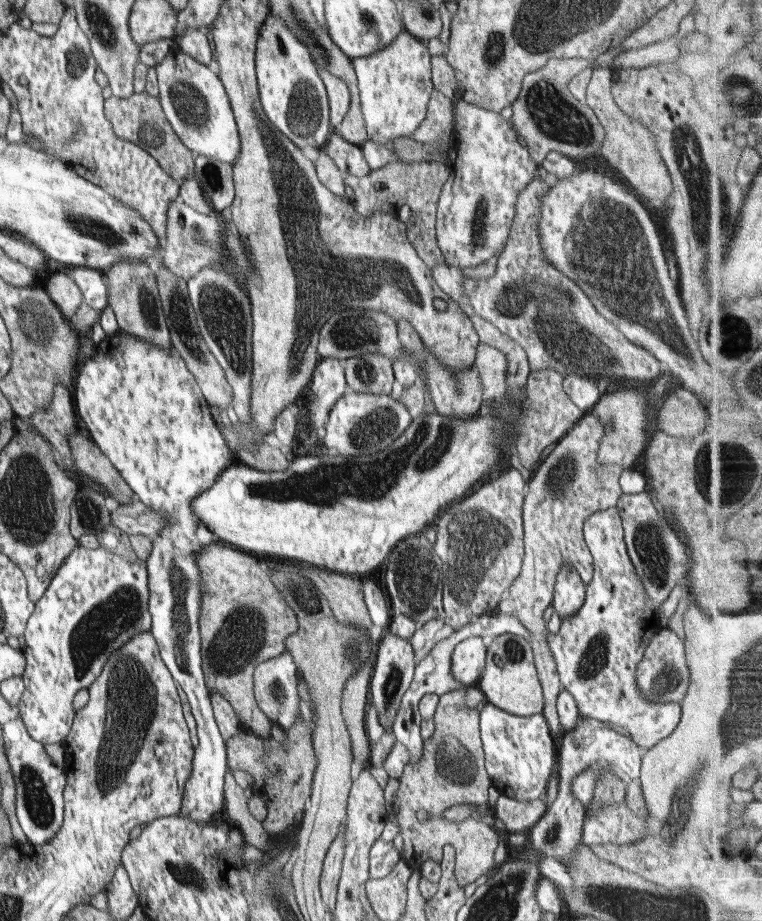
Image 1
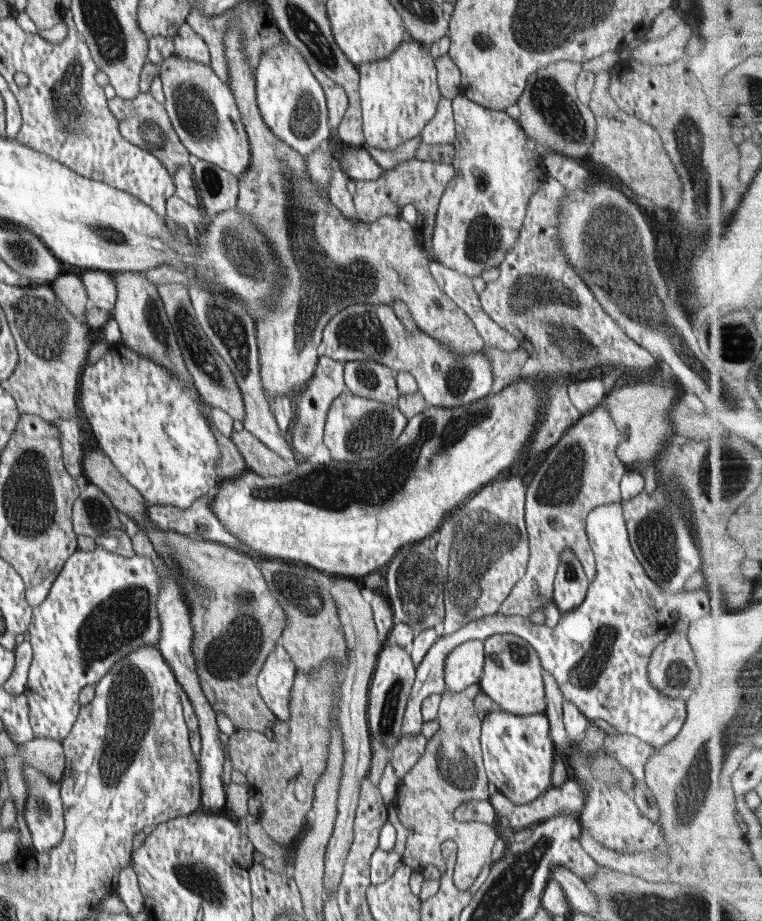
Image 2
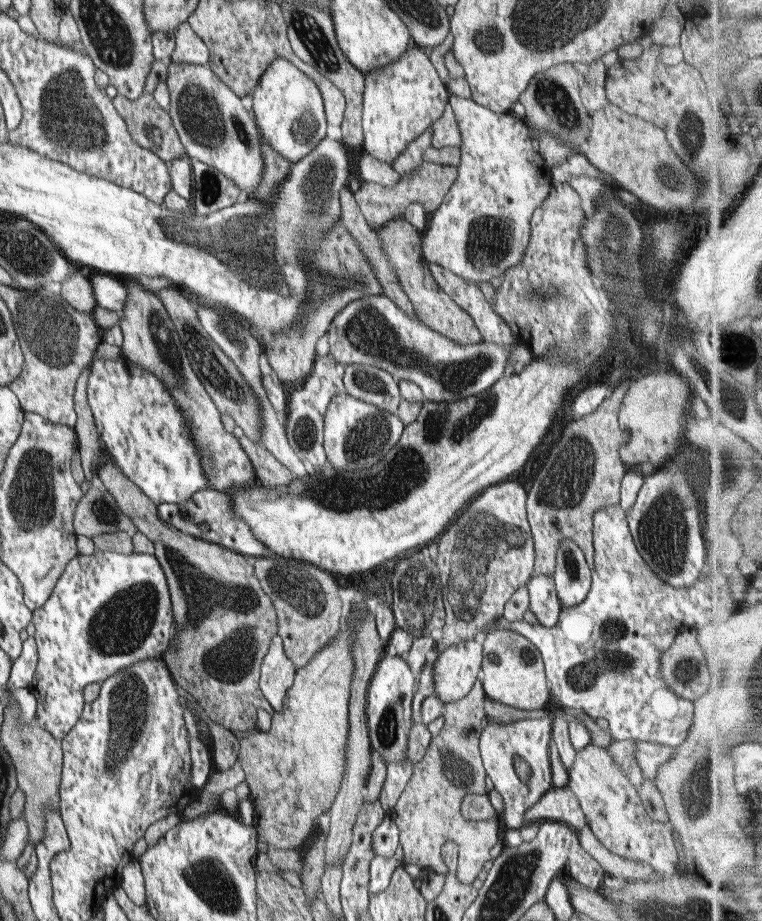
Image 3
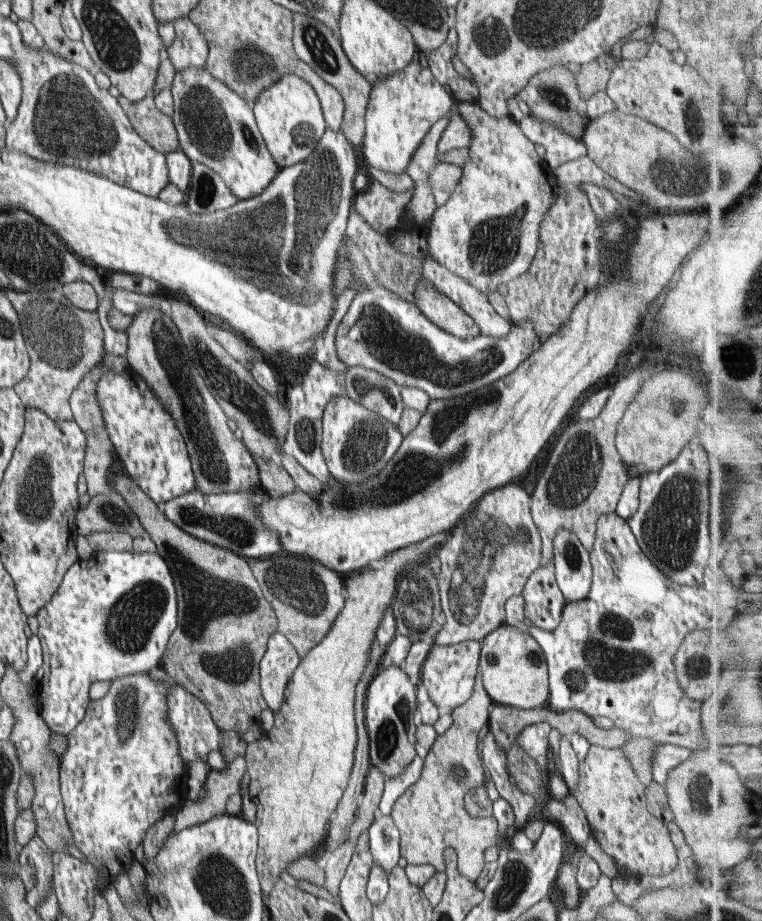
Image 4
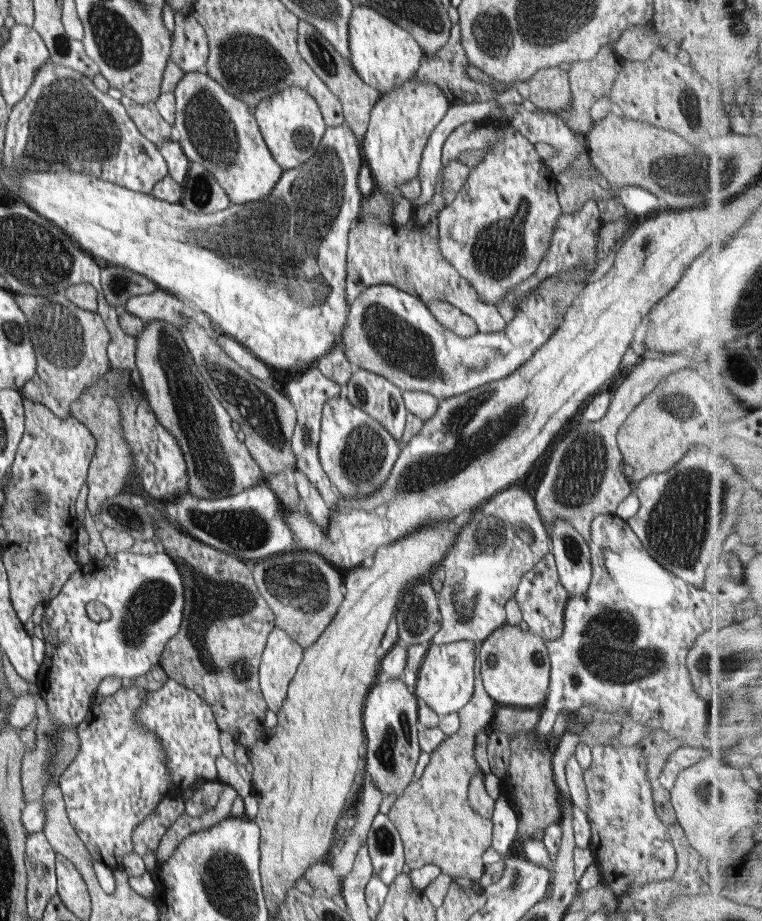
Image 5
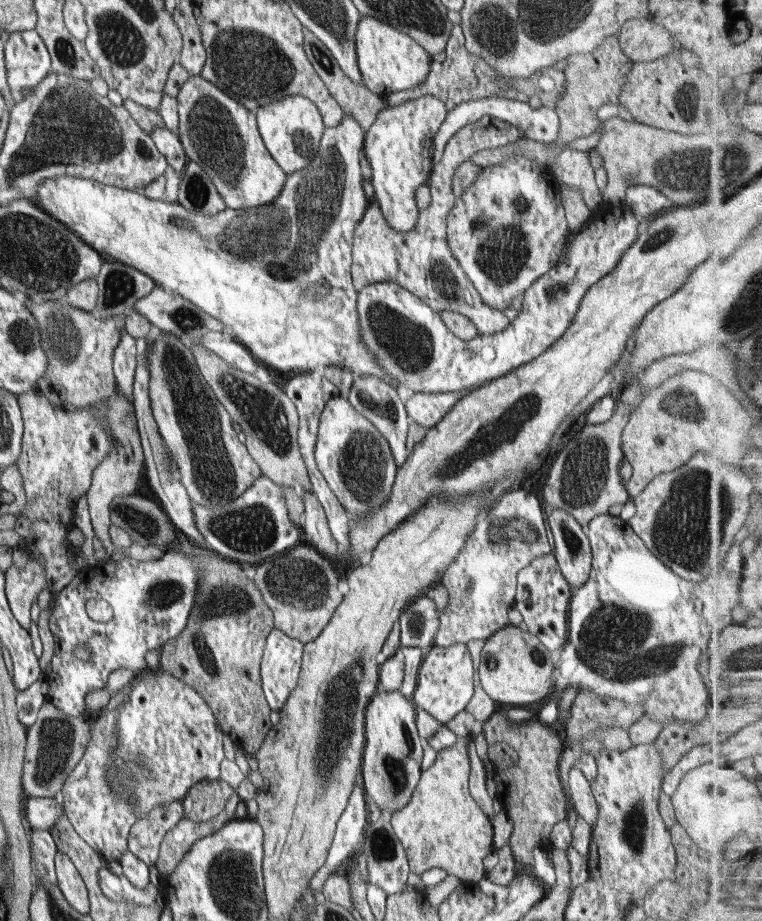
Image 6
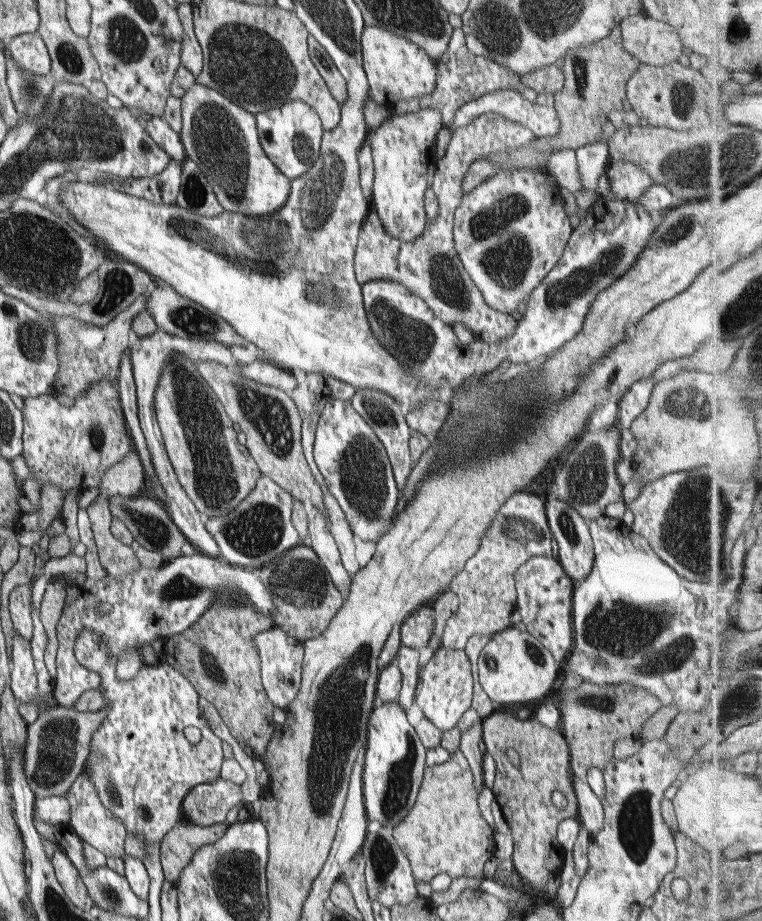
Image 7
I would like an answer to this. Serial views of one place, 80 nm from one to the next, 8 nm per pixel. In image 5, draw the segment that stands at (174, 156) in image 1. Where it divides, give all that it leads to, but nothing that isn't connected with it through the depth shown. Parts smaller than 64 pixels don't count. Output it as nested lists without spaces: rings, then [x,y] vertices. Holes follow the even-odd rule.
[[[123,96],[120,102],[138,130],[156,146],[161,142],[173,140],[170,131],[174,128],[159,114],[154,102],[138,104],[127,96]]]

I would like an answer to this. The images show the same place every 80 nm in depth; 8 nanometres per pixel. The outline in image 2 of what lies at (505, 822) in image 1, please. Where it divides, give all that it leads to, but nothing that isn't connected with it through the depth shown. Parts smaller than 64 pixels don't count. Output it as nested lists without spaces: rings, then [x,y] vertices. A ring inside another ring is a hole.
[[[570,776],[562,786],[551,786],[544,794],[528,804],[514,804],[500,793],[488,799],[498,818],[506,817],[509,820],[508,826],[513,830],[520,830],[533,827],[546,818],[558,816],[565,810],[575,812],[579,817],[586,795],[579,781]]]

